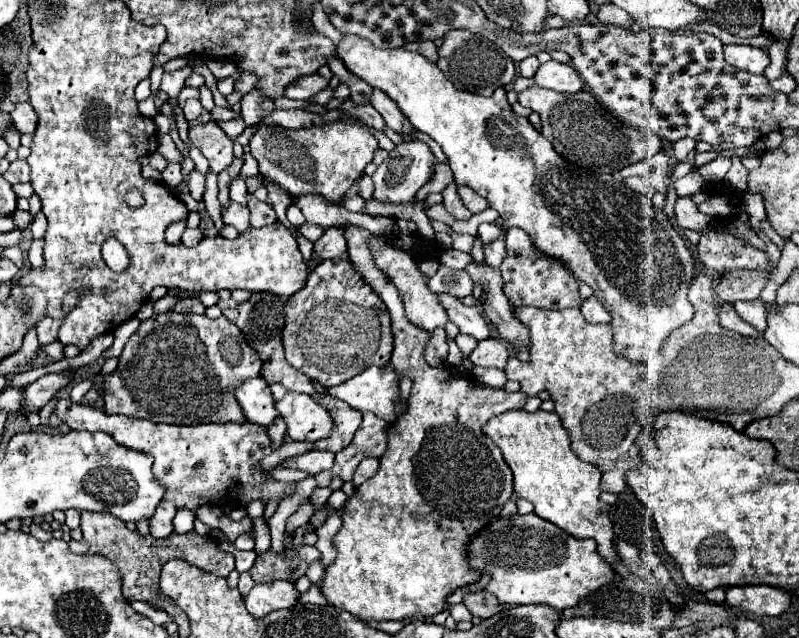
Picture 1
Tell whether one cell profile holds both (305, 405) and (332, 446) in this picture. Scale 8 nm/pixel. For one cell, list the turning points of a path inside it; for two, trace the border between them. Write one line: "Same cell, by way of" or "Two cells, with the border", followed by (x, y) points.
Two cells, with the border (314, 443), (329, 437), (334, 426), (331, 415), (327, 412), (326, 408), (323, 408), (322, 404), (317, 402), (316, 398)

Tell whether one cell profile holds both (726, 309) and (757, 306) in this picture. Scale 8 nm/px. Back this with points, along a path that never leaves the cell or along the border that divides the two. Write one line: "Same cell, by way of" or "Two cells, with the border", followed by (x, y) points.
Two cells, with the border (733, 304), (737, 314), (745, 322), (748, 322), (748, 325), (753, 326), (753, 328), (762, 333)

